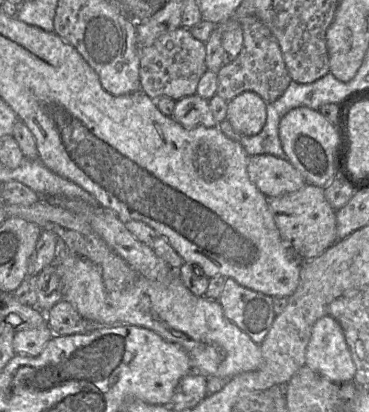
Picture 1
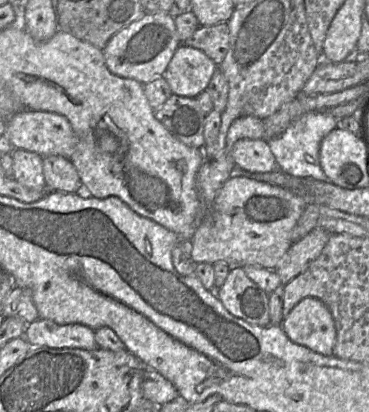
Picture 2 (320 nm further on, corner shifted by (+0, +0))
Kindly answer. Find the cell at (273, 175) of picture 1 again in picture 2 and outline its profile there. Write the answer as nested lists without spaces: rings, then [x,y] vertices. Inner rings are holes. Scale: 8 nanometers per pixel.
[[[240,139],[232,147],[235,165],[250,173],[268,173],[277,169],[275,157],[265,139]]]

